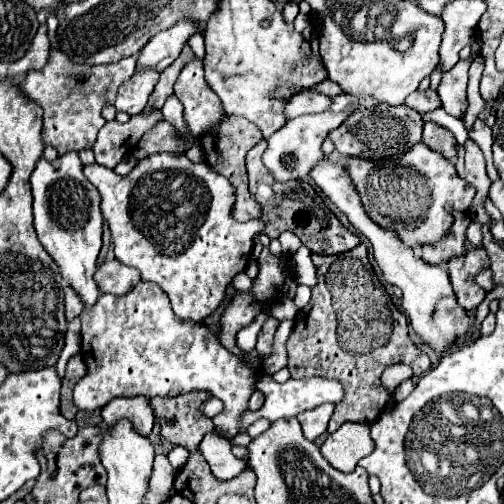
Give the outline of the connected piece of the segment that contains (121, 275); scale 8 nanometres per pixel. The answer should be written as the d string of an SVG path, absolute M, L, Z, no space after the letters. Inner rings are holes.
M118 260L104 262L94 276L102 292L110 292L116 296L128 294L140 282L140 272L136 272L136 268L120 264Z

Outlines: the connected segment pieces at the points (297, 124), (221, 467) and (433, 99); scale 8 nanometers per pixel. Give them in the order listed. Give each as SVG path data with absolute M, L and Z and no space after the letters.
M346 108L342 112L324 112L324 114L308 114L308 116L298 116L294 120L288 120L284 128L280 128L278 132L274 132L266 142L268 148L262 156L266 168L272 172L272 176L280 182L288 182L288 180L298 180L298 178L306 178L308 172L312 170L314 164L318 164L324 158L322 152L322 142L326 140L328 132L332 132L334 128L338 128L350 114L354 112L352 108Z
M210 432L202 440L202 456L210 464L214 476L220 480L230 480L246 468L246 462L236 458L230 448L230 440L220 436L218 432Z
M428 88L428 90L424 90L424 92L420 92L420 90L412 92L412 94L406 98L406 104L412 104L412 108L416 108L416 110L420 110L420 112L432 112L432 110L436 110L436 108L442 106L440 96L438 96L436 92L432 92L432 88Z

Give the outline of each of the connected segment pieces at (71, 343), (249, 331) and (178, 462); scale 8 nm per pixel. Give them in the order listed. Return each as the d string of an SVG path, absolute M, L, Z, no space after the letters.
M74 318L70 324L68 324L68 330L66 330L66 338L64 338L64 350L56 362L56 368L58 368L58 374L64 376L64 370L66 370L66 362L80 352L80 320Z
M260 313L249 326L237 333L236 344L244 353L251 352L255 348L258 334L268 316L266 313Z
M176 446L176 448L168 454L168 460L170 460L170 464L172 464L174 468L182 468L182 466L186 464L186 460L188 460L188 450L182 448L182 446Z

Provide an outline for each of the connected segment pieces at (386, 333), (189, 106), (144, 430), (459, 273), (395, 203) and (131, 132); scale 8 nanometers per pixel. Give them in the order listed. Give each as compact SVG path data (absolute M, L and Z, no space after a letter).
M358 244L354 250L348 250L340 256L320 256L312 254L312 262L318 272L318 286L312 288L312 298L304 310L300 310L298 320L294 324L292 336L288 340L288 370L292 378L308 378L308 376L328 376L336 378L344 384L344 400L336 404L332 420L328 424L328 434L336 432L346 422L372 424L384 410L390 398L390 392L382 386L382 372L390 364L408 364L414 376L422 376L430 368L430 358L422 354L408 336L408 320L394 306L390 294L376 278L372 264L368 262L366 244Z
M192 58L182 68L174 84L174 94L184 104L186 128L194 138L200 138L208 130L208 124L216 124L224 116L220 98L204 80L204 60L200 58Z
M144 396L110 400L102 408L102 418L106 424L114 424L116 420L128 418L142 436L148 436L154 426L154 410L150 406L150 400Z
M466 240L466 254L450 258L446 266L454 292L458 296L458 304L462 304L462 308L474 310L486 298L486 292L474 282L476 274L490 266L484 246L472 246Z
M416 144L404 156L388 160L386 164L372 164L370 160L348 158L348 172L356 184L356 190L360 194L360 200L368 216L372 216L372 220L376 220L382 228L396 230L400 240L404 240L410 248L418 248L426 242L436 242L444 234L448 234L448 228L452 226L452 214L446 212L446 206L452 206L452 210L464 212L470 208L472 198L476 194L466 180L460 180L454 164L444 156L440 156L440 152L430 150L426 144Z
M152 110L150 114L132 116L126 124L106 122L92 146L96 162L106 168L116 168L116 164L120 164L126 154L132 154L142 136L148 134L160 120L162 112Z

